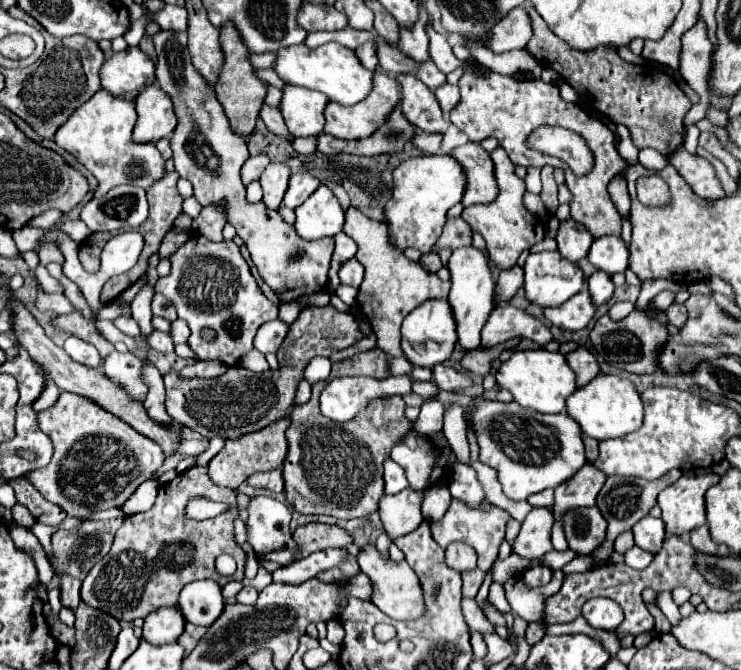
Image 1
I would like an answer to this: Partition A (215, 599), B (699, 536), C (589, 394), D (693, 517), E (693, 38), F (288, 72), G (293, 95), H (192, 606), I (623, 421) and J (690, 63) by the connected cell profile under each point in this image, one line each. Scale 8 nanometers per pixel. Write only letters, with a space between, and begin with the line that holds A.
A H
B
C I
D
E J
F
G

